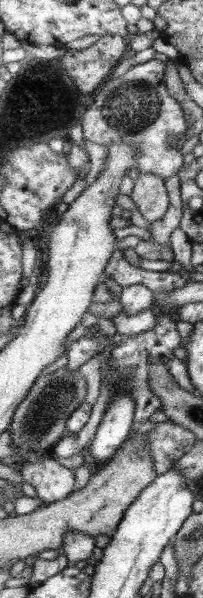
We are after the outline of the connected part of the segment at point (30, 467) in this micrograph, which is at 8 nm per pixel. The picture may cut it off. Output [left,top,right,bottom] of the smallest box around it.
[21,455,74,503]

